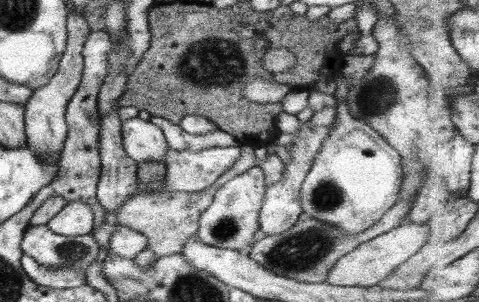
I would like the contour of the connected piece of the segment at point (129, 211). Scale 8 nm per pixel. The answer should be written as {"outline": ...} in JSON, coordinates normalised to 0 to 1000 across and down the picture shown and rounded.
{"outline":[[[501,477],[499,490],[505,490],[499,530],[493,530],[491,543],[438,619],[415,636],[336,632],[332,639],[282,639],[246,695],[246,738],[305,781],[309,788],[307,821],[317,828],[330,854],[378,838],[390,791],[413,765],[420,705],[432,695],[432,685],[443,675],[451,629],[489,583],[499,583],[534,546],[532,507],[528,507],[532,483]]]}

